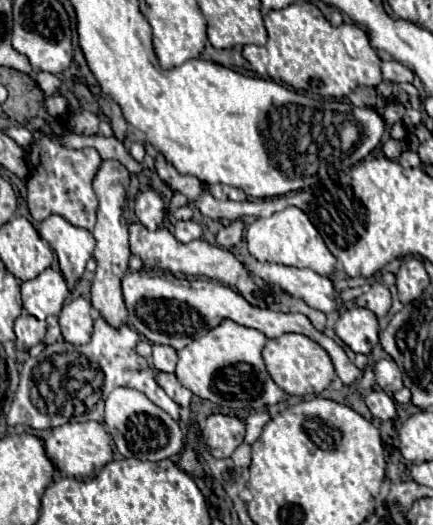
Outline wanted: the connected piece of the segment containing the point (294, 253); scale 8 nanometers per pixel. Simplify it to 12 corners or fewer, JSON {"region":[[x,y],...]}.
{"region":[[296,206],[246,228],[258,262],[336,270],[310,218]]}

